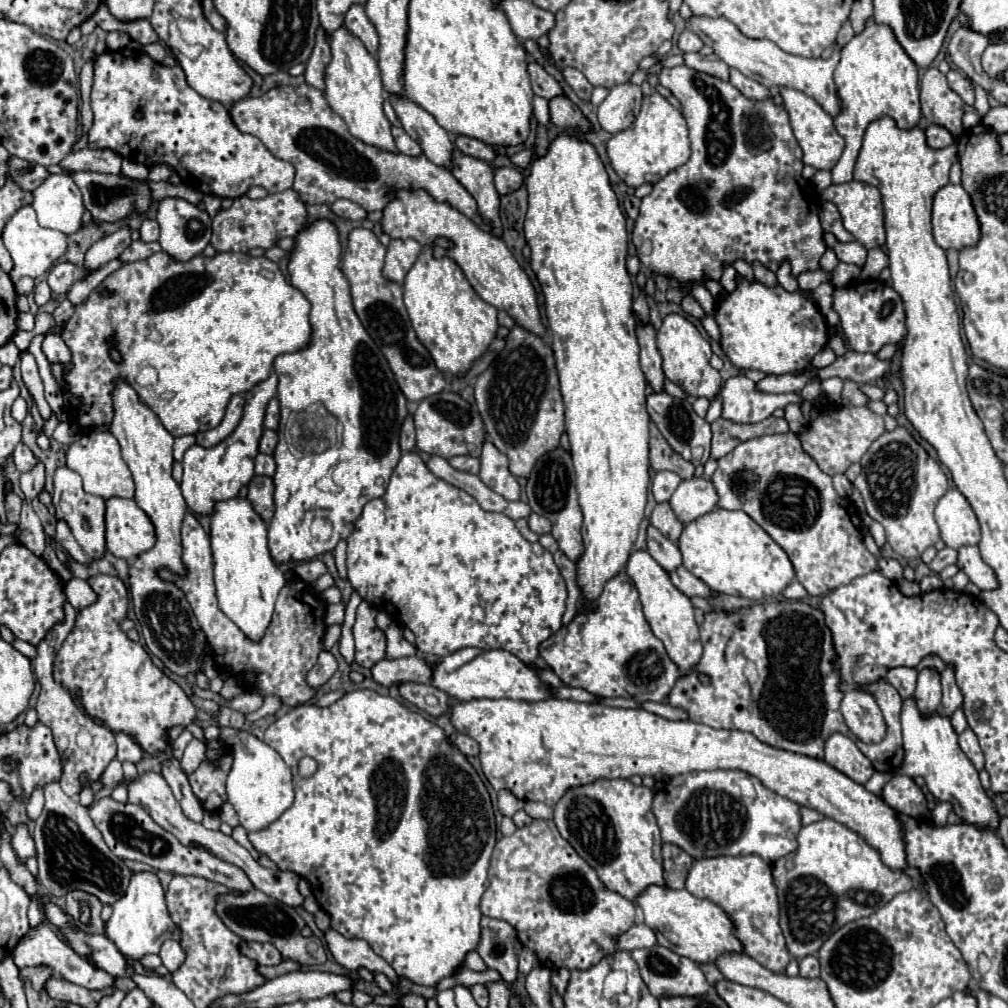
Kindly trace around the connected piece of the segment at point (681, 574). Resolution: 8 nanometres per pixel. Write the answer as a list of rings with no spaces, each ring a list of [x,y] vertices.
[[[678,566],[674,572],[668,572],[672,584],[684,592],[686,596],[702,596],[702,598],[708,598],[712,594],[712,590],[700,580],[696,578],[694,574],[690,574],[684,566]]]

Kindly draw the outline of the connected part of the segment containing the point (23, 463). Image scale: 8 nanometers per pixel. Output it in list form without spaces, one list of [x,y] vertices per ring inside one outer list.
[[[22,442],[14,448],[12,458],[14,458],[14,464],[16,464],[16,468],[18,468],[20,472],[32,470],[32,468],[34,468],[34,464],[36,464],[36,456],[34,456],[34,454],[32,454],[32,450],[30,450],[28,446],[24,446]]]

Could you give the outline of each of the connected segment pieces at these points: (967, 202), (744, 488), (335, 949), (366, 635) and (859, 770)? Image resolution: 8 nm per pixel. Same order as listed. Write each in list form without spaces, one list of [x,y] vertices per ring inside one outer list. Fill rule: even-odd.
[[[948,184],[936,192],[932,206],[932,226],[934,240],[944,250],[976,246],[982,234],[970,194],[956,184]]]
[[[794,432],[758,436],[738,444],[718,460],[712,484],[720,498],[718,508],[746,512],[784,548],[794,564],[796,580],[810,596],[824,596],[878,568],[876,556],[862,542],[862,522],[852,502],[836,494],[832,478],[804,452]]]
[[[326,930],[324,936],[334,960],[340,966],[344,966],[348,972],[358,972],[358,968],[366,968],[372,974],[378,974],[378,972],[384,974],[394,986],[398,986],[400,976],[384,958],[374,954],[374,950],[364,940],[348,940],[336,930]]]
[[[362,602],[356,612],[356,624],[352,626],[356,640],[356,664],[362,668],[372,668],[376,662],[386,658],[386,636],[382,630],[378,630],[374,618],[374,606]]]
[[[832,734],[824,746],[824,760],[852,778],[858,784],[866,784],[874,774],[872,762],[858,750],[858,746],[844,734]]]

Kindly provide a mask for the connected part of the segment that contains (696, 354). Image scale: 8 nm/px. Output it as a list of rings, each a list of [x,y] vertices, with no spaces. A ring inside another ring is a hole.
[[[668,314],[660,326],[660,330],[656,332],[656,342],[658,342],[658,352],[664,360],[662,368],[664,368],[664,374],[670,382],[678,384],[682,390],[686,390],[690,396],[694,398],[708,398],[712,400],[718,392],[720,392],[720,372],[714,370],[710,366],[710,356],[712,356],[712,350],[710,350],[710,344],[700,336],[700,332],[696,330],[696,326],[680,316],[680,314]]]

